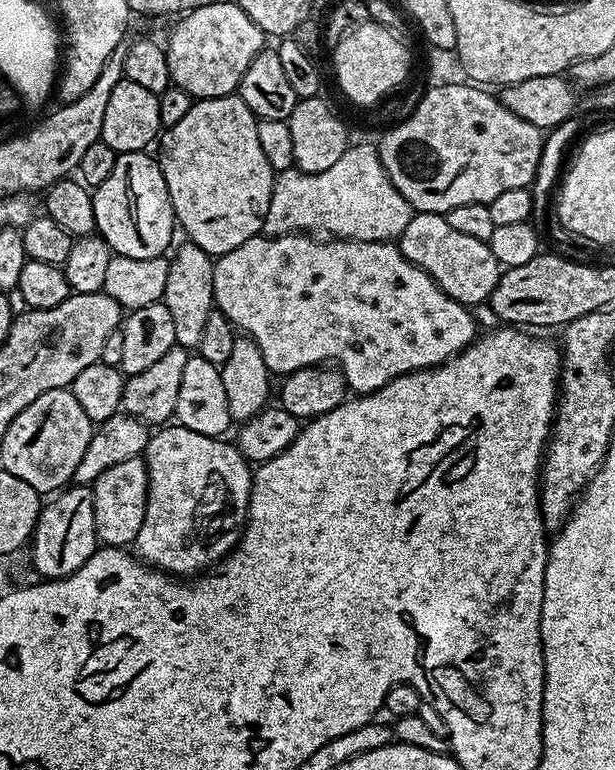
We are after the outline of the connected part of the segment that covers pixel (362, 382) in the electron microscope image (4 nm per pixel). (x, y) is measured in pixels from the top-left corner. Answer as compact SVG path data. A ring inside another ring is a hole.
M263 234L242 242L242 246L230 250L224 256L215 257L214 270L214 304L231 322L232 327L239 330L247 339L253 340L262 350L262 358L266 362L269 373L287 374L299 368L315 368L317 366L335 366L340 375L348 383L353 393L363 394L377 392L382 386L389 384L407 372L417 372L423 368L433 368L447 362L451 356L463 352L478 335L476 320L469 309L454 298L450 298L414 262L410 262L402 254L399 243L383 240L382 242L362 242L361 240L341 240L339 238L317 238L312 234L293 234L291 236L265 236Z

